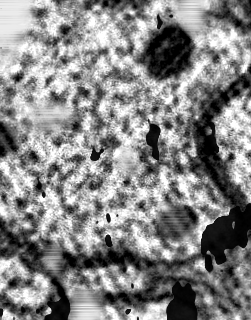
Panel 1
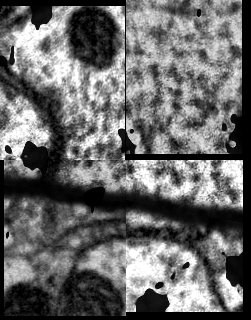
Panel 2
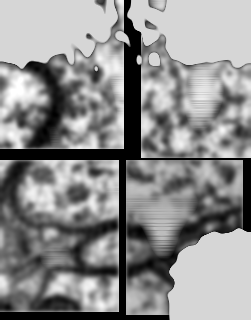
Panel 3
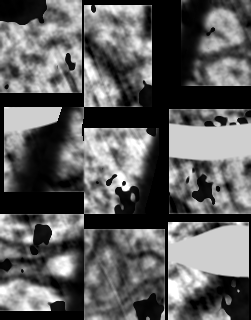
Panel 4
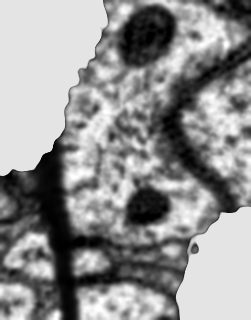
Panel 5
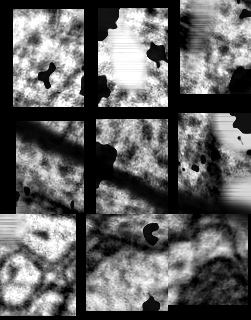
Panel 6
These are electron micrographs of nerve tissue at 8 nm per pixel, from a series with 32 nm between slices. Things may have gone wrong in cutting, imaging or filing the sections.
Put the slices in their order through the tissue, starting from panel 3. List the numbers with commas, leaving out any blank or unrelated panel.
3, 6, 4, 1, 2, 5

